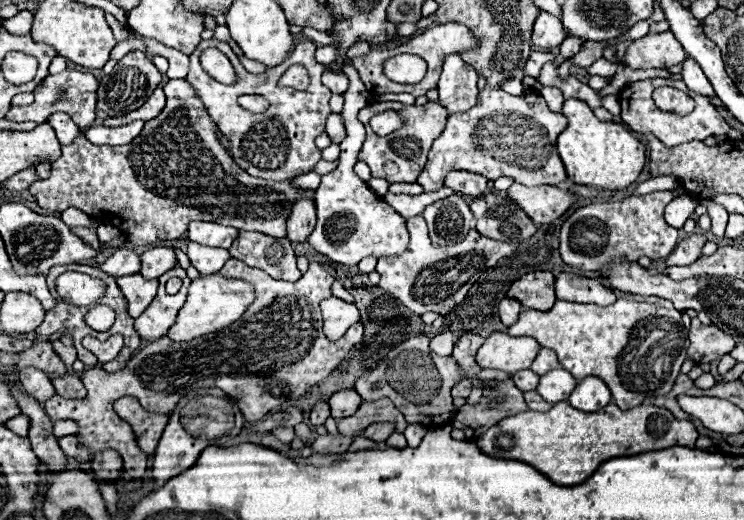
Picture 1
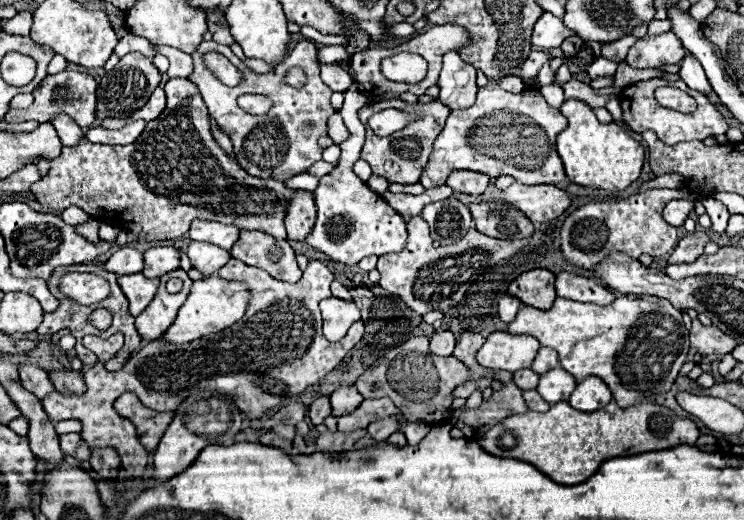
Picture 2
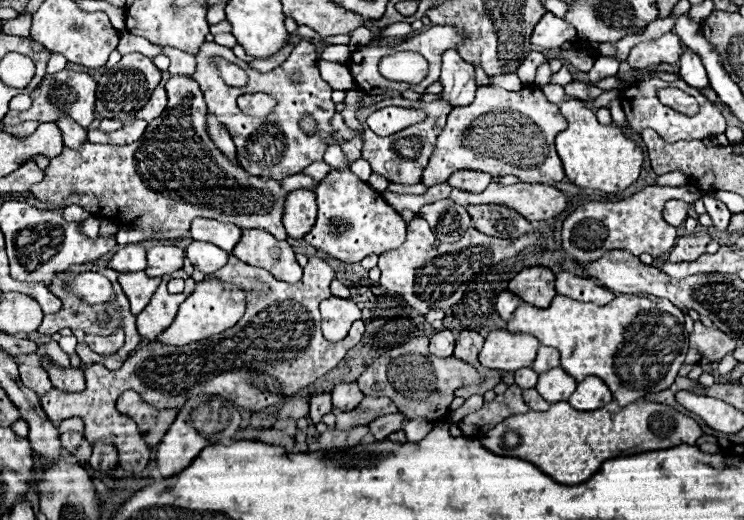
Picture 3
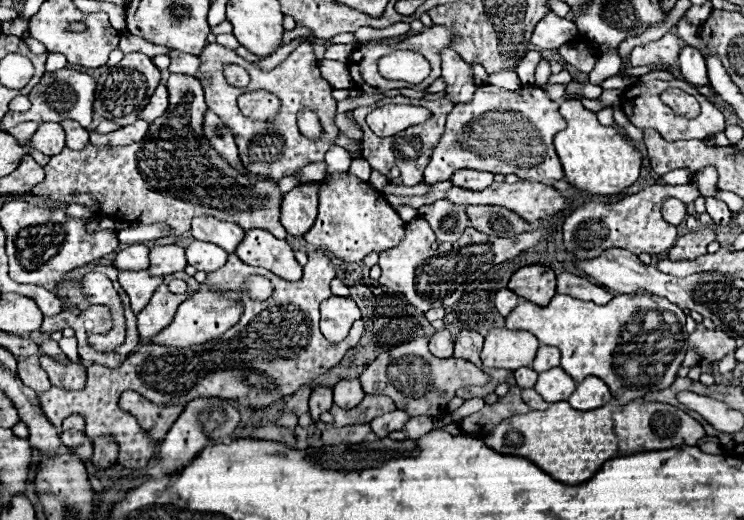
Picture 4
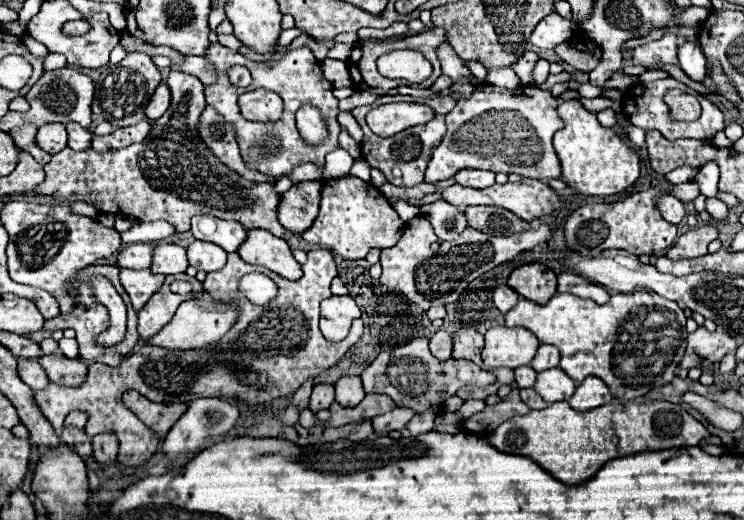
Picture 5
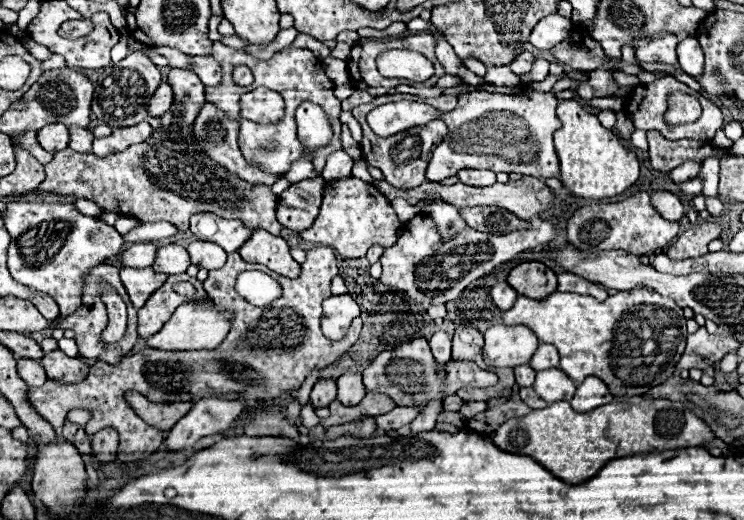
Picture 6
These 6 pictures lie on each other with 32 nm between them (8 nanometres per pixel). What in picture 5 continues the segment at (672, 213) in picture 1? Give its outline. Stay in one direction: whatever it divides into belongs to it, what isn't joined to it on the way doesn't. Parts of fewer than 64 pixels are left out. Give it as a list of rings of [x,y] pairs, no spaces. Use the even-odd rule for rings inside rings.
[[[662,196],[658,200],[658,210],[662,212],[662,218],[668,220],[670,224],[680,224],[682,218],[686,216],[686,208],[684,202],[680,202],[674,196]]]

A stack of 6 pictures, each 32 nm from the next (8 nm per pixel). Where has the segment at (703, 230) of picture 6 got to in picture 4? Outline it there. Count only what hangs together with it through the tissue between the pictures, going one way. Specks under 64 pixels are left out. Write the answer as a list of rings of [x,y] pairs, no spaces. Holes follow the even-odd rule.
[[[702,228],[698,232],[690,232],[686,236],[680,236],[676,240],[676,244],[670,248],[668,258],[672,262],[678,262],[678,260],[696,260],[698,256],[706,254],[706,246],[714,238],[716,238],[716,234],[710,228]]]

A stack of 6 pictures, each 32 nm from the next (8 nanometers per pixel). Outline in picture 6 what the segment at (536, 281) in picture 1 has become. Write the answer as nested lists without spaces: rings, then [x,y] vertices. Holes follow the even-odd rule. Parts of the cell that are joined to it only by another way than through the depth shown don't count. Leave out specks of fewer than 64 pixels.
[[[524,262],[510,270],[508,284],[522,296],[546,300],[556,292],[556,274],[542,262]]]

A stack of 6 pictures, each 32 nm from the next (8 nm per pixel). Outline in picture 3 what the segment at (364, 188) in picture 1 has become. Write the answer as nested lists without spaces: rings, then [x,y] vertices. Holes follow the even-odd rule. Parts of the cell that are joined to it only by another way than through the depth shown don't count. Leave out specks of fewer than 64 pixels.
[[[354,84],[346,92],[342,116],[344,116],[344,122],[348,124],[348,128],[358,132],[358,136],[354,136],[342,144],[346,166],[340,170],[332,170],[316,186],[314,192],[316,192],[316,202],[318,202],[318,220],[316,220],[314,228],[304,236],[304,240],[310,246],[326,252],[330,258],[346,262],[346,264],[356,264],[370,254],[380,256],[384,252],[396,250],[406,240],[406,222],[402,220],[402,216],[392,206],[386,204],[382,194],[374,192],[366,182],[362,182],[350,170],[350,164],[360,158],[360,150],[362,150],[362,142],[364,142],[362,140],[364,128],[356,120],[356,108],[360,108],[360,102],[364,100],[364,96],[366,96],[366,92],[358,84]]]

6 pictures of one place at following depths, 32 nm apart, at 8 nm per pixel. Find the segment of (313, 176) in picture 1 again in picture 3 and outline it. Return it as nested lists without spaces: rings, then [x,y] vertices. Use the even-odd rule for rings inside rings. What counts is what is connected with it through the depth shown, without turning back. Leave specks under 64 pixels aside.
[[[294,174],[294,176],[290,176],[290,178],[286,178],[284,182],[282,182],[282,188],[284,190],[298,190],[298,188],[308,188],[308,190],[314,190],[318,186],[318,180],[314,180],[314,178],[310,178],[310,176],[306,176],[306,174]]]

